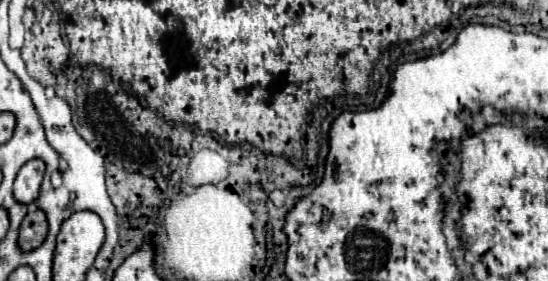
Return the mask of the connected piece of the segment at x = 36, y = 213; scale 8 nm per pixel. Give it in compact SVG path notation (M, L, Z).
M32 208L20 224L20 238L18 244L22 250L38 248L48 234L48 220L40 208Z

